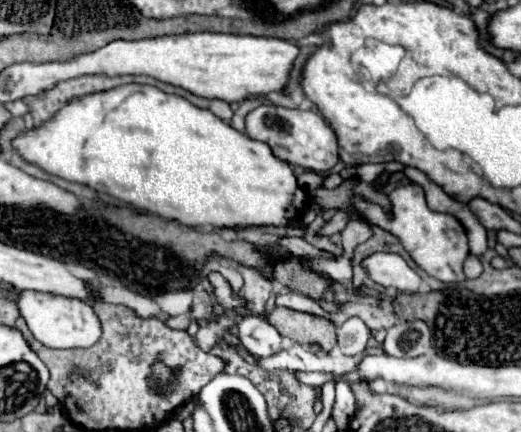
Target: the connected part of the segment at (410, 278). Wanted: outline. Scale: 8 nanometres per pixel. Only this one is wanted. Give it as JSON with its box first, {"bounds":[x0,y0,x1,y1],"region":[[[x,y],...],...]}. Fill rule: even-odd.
{"bounds":[363,252,421,292],"region":[[[377,252],[363,260],[371,280],[397,292],[417,292],[421,286],[419,274],[399,256],[389,252]]]}

